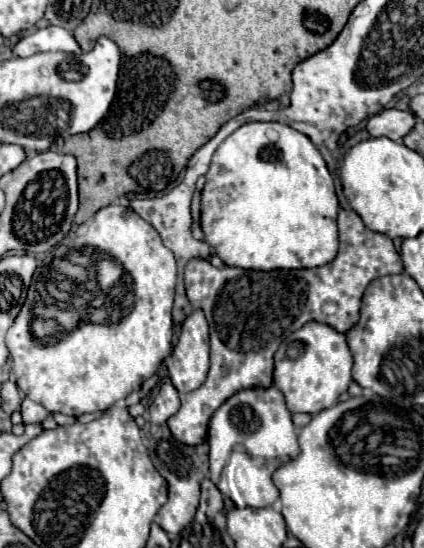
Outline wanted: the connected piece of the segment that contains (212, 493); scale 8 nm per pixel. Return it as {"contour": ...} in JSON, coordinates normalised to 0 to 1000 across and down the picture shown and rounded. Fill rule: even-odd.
{"contour":[[[483,872],[474,880],[474,920],[469,920],[469,931],[488,945],[507,945],[526,931],[526,905],[521,905],[517,891],[493,872]]]}

